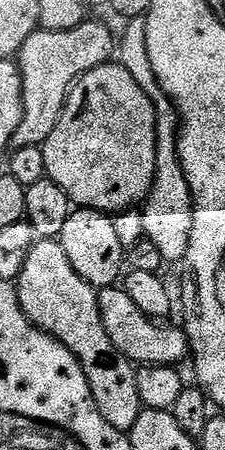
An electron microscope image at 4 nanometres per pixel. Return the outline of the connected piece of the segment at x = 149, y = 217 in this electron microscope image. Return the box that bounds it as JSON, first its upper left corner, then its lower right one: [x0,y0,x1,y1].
[117,19,195,265]

